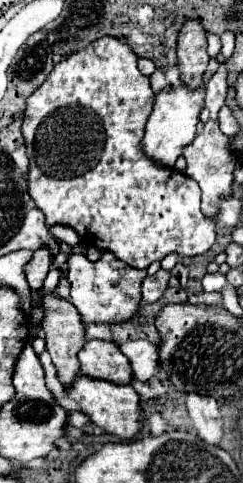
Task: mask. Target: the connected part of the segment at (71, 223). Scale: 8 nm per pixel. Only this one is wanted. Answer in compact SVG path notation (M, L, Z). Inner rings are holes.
M102 37L102 41L72 53L28 97L22 135L30 159L28 191L44 213L46 225L68 225L90 247L110 251L130 267L148 269L152 261L162 261L170 253L188 257L206 253L214 245L216 223L202 215L200 189L190 177L152 163L140 149L144 125L154 105L154 91L136 61L136 53L114 37Z

